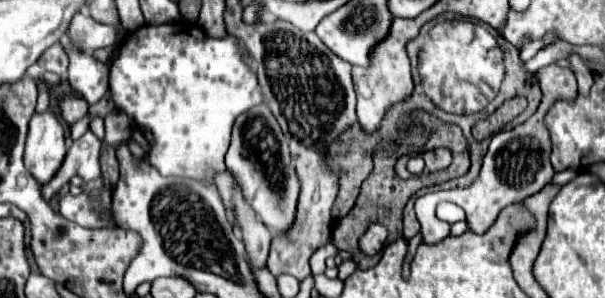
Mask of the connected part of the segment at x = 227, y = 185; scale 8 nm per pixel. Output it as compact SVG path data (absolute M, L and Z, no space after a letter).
M223 172L223 174L219 174L219 176L215 176L215 182L217 182L217 188L219 188L219 194L221 194L221 198L223 198L223 202L225 202L225 206L229 208L229 204L231 204L231 188L233 188L233 182L231 182L231 176L227 174L227 172Z

